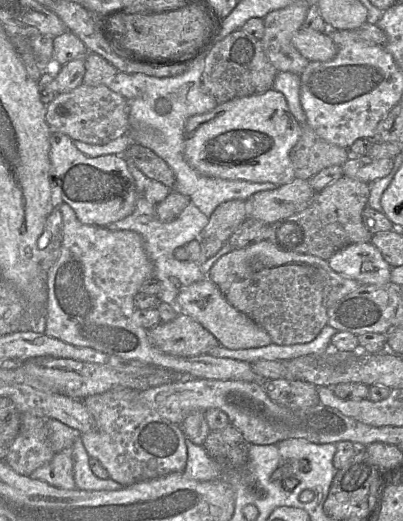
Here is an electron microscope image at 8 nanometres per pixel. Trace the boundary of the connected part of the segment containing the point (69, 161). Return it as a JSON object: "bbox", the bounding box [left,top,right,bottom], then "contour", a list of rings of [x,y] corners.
{"bbox":[50,128,138,227],"contour":[[[50,128],[50,163],[53,208],[64,202],[74,210],[81,223],[101,227],[108,227],[134,211],[138,193],[123,156],[88,157],[76,148],[69,136]]]}

